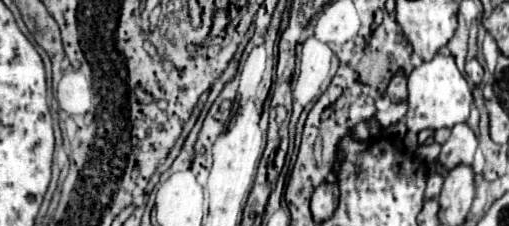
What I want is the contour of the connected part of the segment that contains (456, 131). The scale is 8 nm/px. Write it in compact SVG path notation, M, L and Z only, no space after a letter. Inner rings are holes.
M455 124L449 140L441 146L437 160L443 166L443 170L447 170L447 172L459 164L471 166L477 144L479 144L479 140L467 124Z

